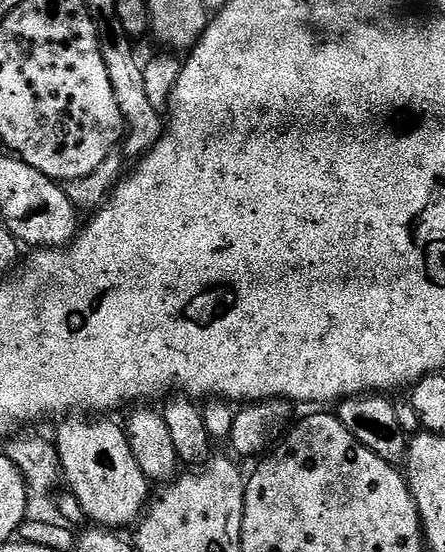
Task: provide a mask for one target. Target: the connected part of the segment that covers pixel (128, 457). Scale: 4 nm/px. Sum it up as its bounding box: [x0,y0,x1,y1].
[53,417,149,529]

